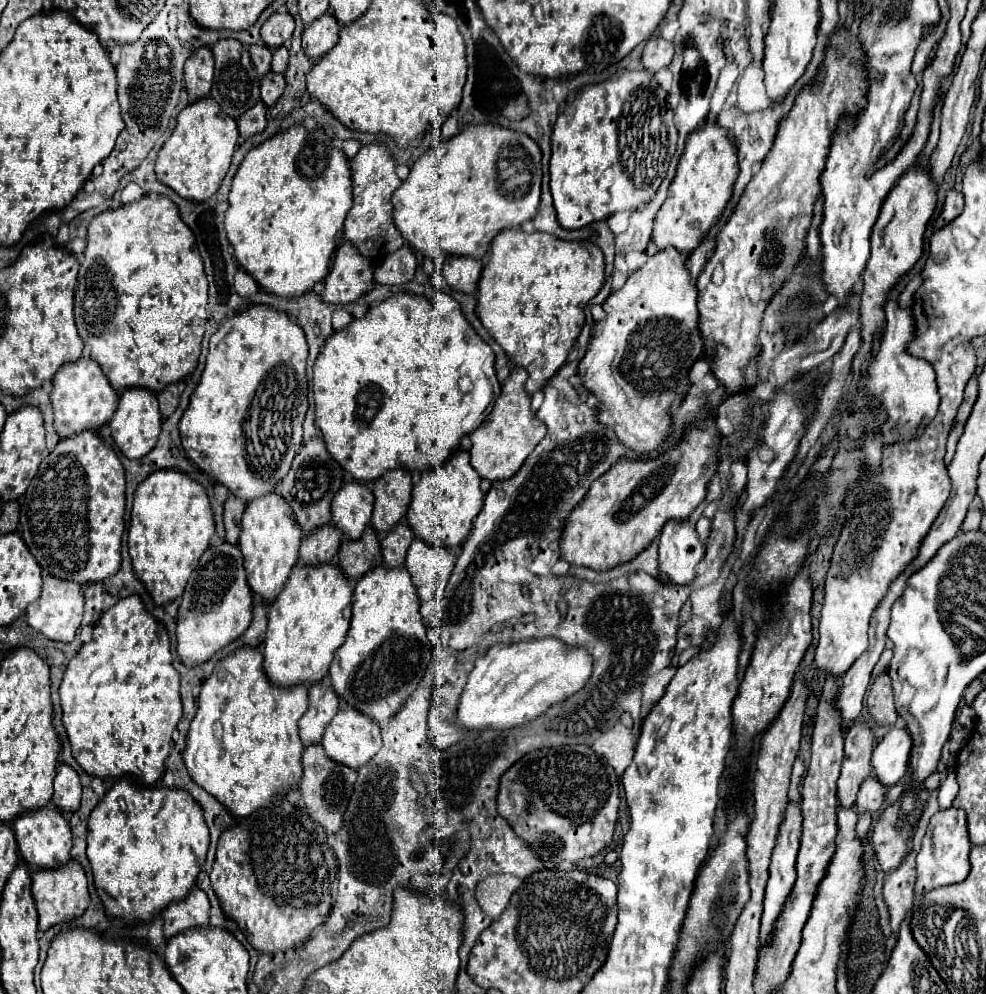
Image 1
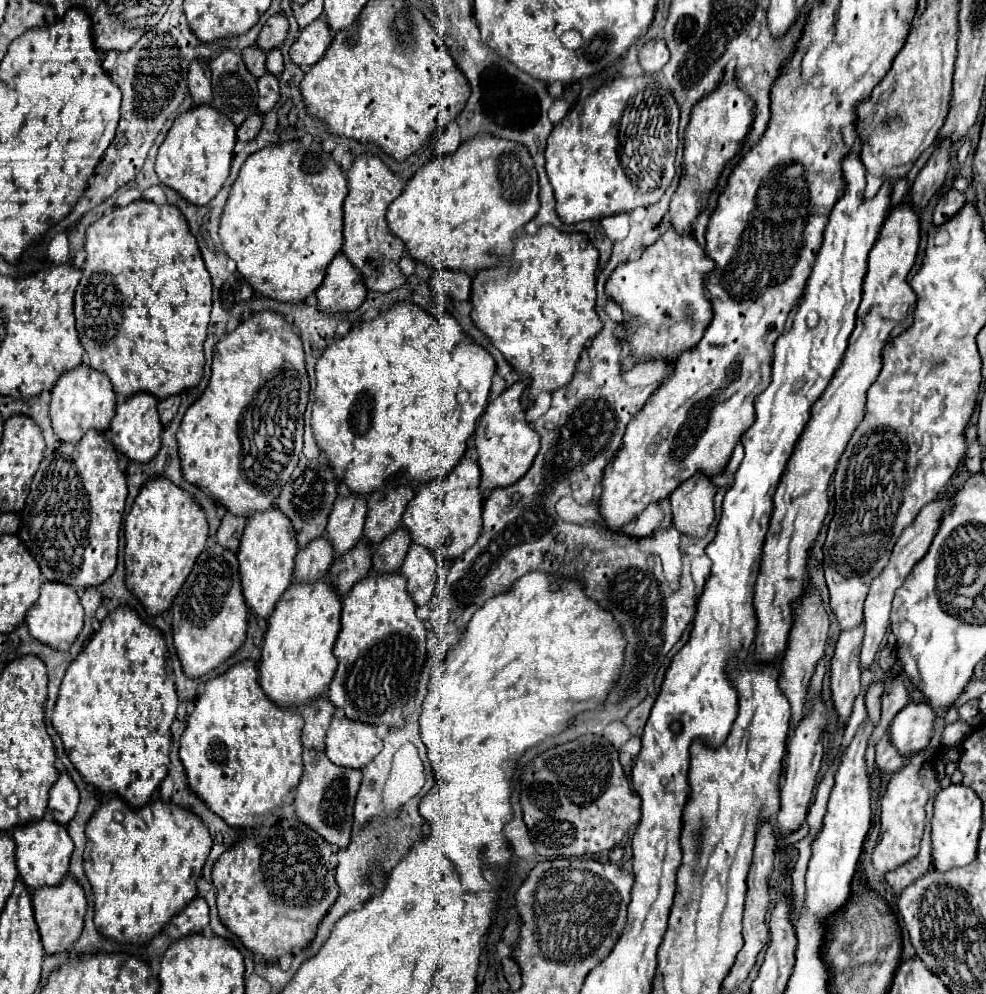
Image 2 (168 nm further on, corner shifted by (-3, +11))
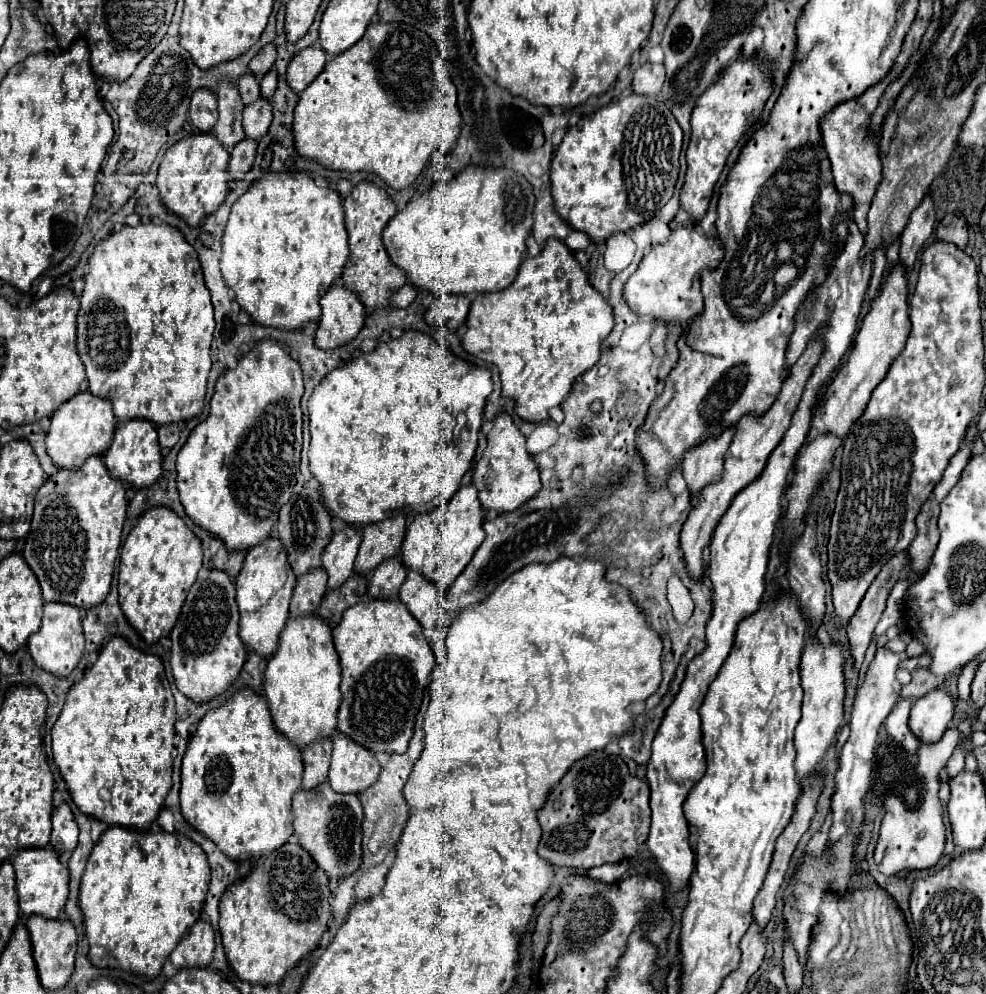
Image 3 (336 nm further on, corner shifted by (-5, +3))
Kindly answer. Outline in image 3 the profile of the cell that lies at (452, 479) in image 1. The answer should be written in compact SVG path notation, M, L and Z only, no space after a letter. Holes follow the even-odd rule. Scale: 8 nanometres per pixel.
M469 484L461 486L445 506L439 506L425 514L415 514L411 518L401 548L401 560L411 570L419 568L419 572L425 578L429 578L441 590L447 592L449 586L455 582L455 578L469 564L475 550L483 544L483 540L485 540L483 510L477 498L477 488Z

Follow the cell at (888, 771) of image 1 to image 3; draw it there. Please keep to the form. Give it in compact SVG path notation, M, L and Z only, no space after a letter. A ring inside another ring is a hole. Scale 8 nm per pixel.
M933 690L915 700L909 716L909 728L923 744L935 744L947 730L953 710L953 698L941 690Z

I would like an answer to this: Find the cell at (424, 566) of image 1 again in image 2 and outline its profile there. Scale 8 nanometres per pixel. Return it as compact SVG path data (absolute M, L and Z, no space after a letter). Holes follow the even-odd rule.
M413 544L401 566L401 574L407 578L407 592L415 606L425 606L437 584L437 560L433 552Z

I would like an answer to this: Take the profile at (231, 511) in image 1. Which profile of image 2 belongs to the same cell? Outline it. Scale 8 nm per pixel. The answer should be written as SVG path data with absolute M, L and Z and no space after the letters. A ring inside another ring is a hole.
M229 512L225 514L225 518L221 520L221 526L217 530L217 542L231 550L231 552L237 552L239 548L239 540L241 540L241 534L243 534L243 528L245 528L245 522L247 520L241 520L239 516L229 516Z

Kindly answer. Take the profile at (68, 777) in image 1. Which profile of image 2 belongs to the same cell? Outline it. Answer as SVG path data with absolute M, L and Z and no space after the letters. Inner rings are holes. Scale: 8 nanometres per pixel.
M61 772L59 780L51 786L49 792L47 818L59 824L69 824L77 812L77 806L79 806L79 790L73 784L71 776L67 772Z

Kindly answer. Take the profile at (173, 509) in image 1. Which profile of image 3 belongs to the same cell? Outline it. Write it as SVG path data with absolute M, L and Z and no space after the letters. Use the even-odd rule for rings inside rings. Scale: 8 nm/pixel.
M171 508L145 510L127 536L119 562L119 604L145 642L157 642L175 626L187 590L203 564L203 544Z

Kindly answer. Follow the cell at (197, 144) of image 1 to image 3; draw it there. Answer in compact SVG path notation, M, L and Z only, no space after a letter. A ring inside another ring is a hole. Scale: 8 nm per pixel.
M199 132L199 134L191 134L181 138L179 142L175 142L163 156L161 164L159 164L159 174L157 174L157 188L161 192L161 200L163 204L175 212L177 216L181 216L187 224L201 224L203 218L207 214L213 214L223 200L229 194L229 150L223 148L223 144L219 144L217 136L211 132Z

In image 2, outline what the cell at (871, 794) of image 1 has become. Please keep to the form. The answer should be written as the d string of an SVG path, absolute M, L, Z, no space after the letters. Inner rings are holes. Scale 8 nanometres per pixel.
M885 734L885 736L877 742L875 762L879 764L881 774L893 774L893 772L897 772L899 768L903 768L905 756L901 756L901 754L897 752L897 748L891 744L889 734Z

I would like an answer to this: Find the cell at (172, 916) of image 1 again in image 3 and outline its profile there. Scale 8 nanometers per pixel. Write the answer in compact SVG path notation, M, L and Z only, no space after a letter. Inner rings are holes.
M197 920L193 928L189 928L189 932L177 944L177 948L171 952L169 958L175 968L209 966L213 948L215 948L215 940L209 920Z

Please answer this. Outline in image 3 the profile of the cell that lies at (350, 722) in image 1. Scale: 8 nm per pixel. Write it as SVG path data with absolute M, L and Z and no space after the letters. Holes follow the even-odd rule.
M349 736L333 740L333 754L329 764L329 784L335 792L363 792L377 780L381 766L373 752L367 752L361 744L355 744Z

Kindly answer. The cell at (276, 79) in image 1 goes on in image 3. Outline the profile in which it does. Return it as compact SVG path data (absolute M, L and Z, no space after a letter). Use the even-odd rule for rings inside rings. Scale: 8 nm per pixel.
M259 98L259 100L255 100L255 104L245 106L243 130L245 130L247 138L259 140L261 136L265 136L271 126L271 120L273 120L273 112L271 112L271 102L267 98Z

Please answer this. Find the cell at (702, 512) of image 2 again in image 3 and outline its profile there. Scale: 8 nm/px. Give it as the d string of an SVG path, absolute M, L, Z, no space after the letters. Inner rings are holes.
M725 430L717 438L709 438L697 448L691 448L683 458L683 478L687 482L687 490L695 500L699 492L719 480L723 476L723 454L727 452L735 430Z

